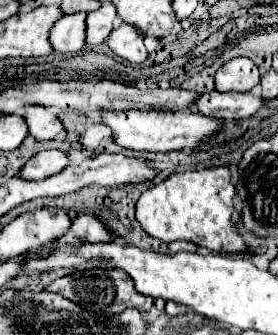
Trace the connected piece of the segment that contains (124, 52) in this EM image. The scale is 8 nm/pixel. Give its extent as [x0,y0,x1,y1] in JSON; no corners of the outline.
[107,22,147,64]

